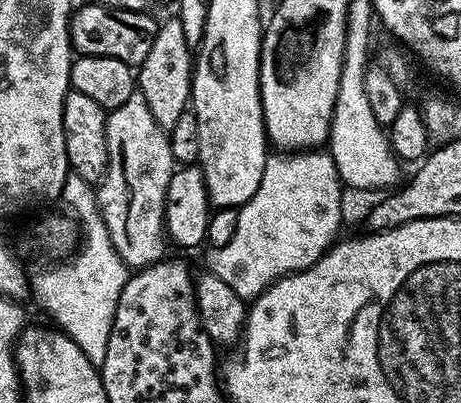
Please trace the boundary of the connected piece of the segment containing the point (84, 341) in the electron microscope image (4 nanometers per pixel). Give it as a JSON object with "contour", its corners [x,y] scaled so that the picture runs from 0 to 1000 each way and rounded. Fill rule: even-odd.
{"contour":[[[150,437],[139,459],[134,501],[150,511],[145,514],[150,524],[165,521],[156,526],[161,526],[167,553],[178,558],[178,608],[169,625],[158,628],[145,645],[115,648],[121,650],[115,660],[104,660],[98,670],[82,672],[78,682],[74,677],[67,682],[67,737],[124,799],[115,801],[130,826],[152,834],[152,844],[161,844],[161,854],[169,854],[169,864],[187,873],[187,893],[195,893],[202,908],[215,913],[230,893],[230,854],[239,854],[239,824],[247,774],[256,764],[256,734],[265,734],[265,715],[278,702],[282,663],[265,645],[265,635],[256,635],[239,596],[239,576],[230,566],[226,538],[217,533],[217,509],[208,504],[202,454]]]}

